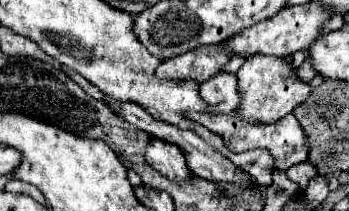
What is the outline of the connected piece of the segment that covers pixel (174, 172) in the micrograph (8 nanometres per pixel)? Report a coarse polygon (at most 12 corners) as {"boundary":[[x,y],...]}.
{"boundary":[[159,138],[147,164],[175,182],[193,178],[179,146]]}

